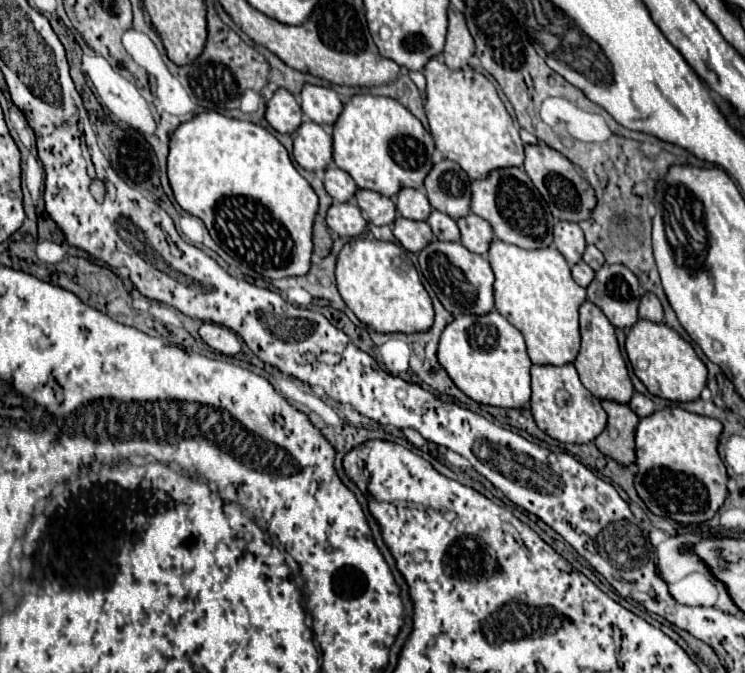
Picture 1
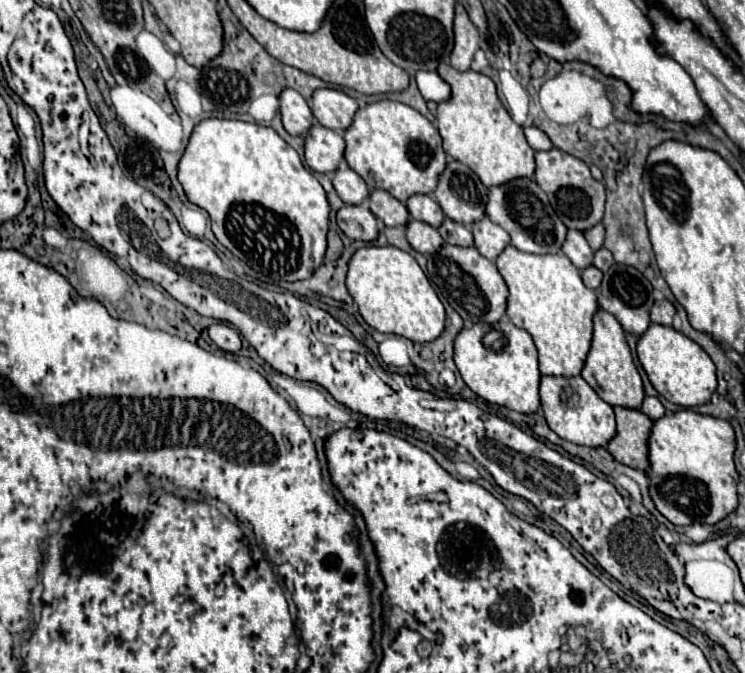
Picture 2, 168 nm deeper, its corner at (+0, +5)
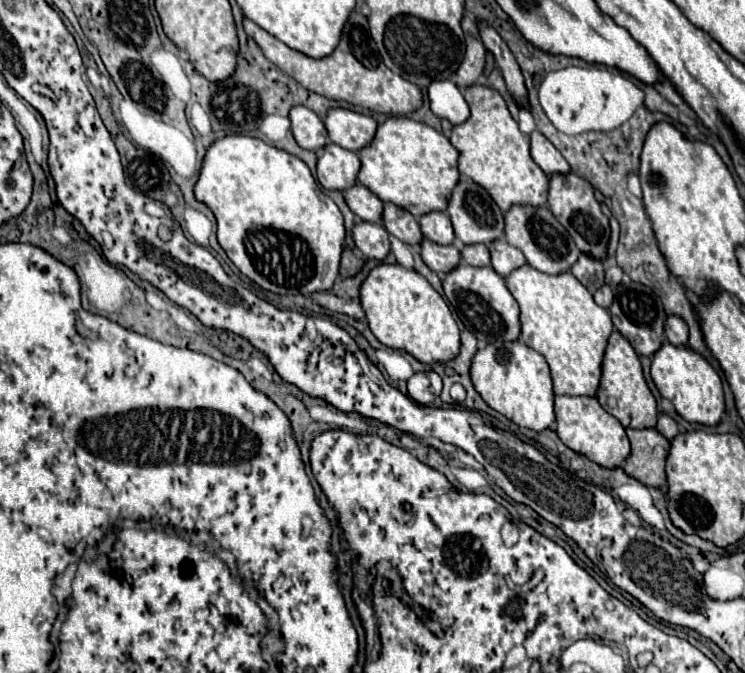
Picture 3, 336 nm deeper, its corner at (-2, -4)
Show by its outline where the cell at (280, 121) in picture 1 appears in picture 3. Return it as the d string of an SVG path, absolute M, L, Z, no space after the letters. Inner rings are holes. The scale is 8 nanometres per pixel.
M294 106L290 112L292 134L296 142L306 150L320 150L328 144L328 130L322 120L306 106Z

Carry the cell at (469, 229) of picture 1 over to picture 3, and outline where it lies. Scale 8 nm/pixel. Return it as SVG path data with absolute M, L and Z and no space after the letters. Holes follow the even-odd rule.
M504 238L492 242L488 248L490 248L490 254L492 254L492 268L502 278L506 278L512 270L516 270L516 268L520 268L520 266L526 264L524 254L518 248L510 246Z

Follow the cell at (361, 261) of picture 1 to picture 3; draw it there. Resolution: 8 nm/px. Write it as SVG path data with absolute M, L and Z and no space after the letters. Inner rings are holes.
M380 264L364 280L364 284L360 288L360 300L362 300L362 308L366 312L372 334L384 346L408 352L422 364L436 364L436 362L444 364L444 362L450 362L452 358L456 358L456 354L460 352L460 330L458 330L458 324L456 324L448 304L428 284L428 280L424 276L420 276L418 272L406 270L400 264Z

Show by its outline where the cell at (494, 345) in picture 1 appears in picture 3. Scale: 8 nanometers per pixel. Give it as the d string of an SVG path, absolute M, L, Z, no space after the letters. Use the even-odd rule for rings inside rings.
M496 342L488 344L484 350L478 350L470 366L470 376L476 392L484 398L484 402L514 424L542 432L556 422L548 362L542 354L528 348L524 342Z

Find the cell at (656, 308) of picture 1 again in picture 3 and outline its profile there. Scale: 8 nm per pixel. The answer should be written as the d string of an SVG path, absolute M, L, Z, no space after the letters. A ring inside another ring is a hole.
M670 316L666 322L666 338L674 346L686 346L688 342L688 326L682 318Z

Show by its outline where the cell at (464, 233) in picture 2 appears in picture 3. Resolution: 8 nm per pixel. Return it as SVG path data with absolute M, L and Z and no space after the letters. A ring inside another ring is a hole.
M458 244L460 254L462 254L462 262L468 266L490 266L490 252L484 244L472 244L472 246L464 246Z

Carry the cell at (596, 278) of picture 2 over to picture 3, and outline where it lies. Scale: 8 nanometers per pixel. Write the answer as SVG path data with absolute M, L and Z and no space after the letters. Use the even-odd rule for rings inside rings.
M604 284L600 290L594 292L594 300L596 300L596 304L602 306L602 308L608 308L608 306L612 304L612 298L614 298L614 294L612 294L612 290L610 290L606 284Z

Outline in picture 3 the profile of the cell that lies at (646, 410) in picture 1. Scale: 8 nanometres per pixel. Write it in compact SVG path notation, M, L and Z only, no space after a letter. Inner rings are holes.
M660 414L658 416L658 426L656 426L656 430L662 434L662 436L666 436L668 440L672 440L680 430L678 430L678 424L670 418L670 416L666 416L666 414Z

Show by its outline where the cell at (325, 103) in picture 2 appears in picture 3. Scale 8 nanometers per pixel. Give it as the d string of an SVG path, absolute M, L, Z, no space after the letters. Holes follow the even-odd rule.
M332 108L324 120L324 126L334 144L360 152L364 146L368 146L368 142L372 142L378 124L370 116L344 108Z

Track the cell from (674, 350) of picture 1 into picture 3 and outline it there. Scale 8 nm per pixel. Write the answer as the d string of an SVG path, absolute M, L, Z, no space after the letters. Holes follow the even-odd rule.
M664 342L662 348L654 354L650 374L662 398L674 396L672 404L684 420L704 424L704 426L716 426L720 422L720 416L724 414L722 382L716 370L698 352L686 346L676 348L670 342Z

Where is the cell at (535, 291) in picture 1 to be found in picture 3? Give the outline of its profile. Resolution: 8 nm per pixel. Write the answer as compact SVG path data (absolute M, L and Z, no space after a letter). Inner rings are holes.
M526 264L514 270L506 278L506 284L520 304L520 340L546 358L554 392L566 396L596 396L602 376L602 356L614 332L608 310L600 308L592 294L570 272L552 276Z

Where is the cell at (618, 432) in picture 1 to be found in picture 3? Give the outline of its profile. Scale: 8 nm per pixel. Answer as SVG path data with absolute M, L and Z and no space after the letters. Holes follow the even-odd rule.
M644 428L644 430L626 430L632 454L622 466L624 472L638 482L654 488L666 486L666 456L670 450L670 442L656 430L656 428Z

